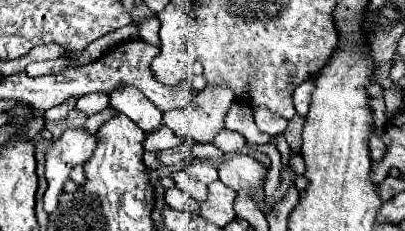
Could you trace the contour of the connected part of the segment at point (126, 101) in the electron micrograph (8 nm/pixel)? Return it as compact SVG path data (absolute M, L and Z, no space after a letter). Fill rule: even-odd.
M118 86L118 90L110 94L110 106L134 120L144 132L156 130L162 124L162 112L158 112L136 86Z

